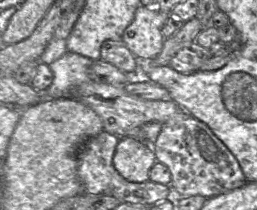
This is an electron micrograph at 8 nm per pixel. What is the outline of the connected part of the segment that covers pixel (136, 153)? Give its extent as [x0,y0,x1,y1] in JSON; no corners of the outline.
[113,137,157,182]

